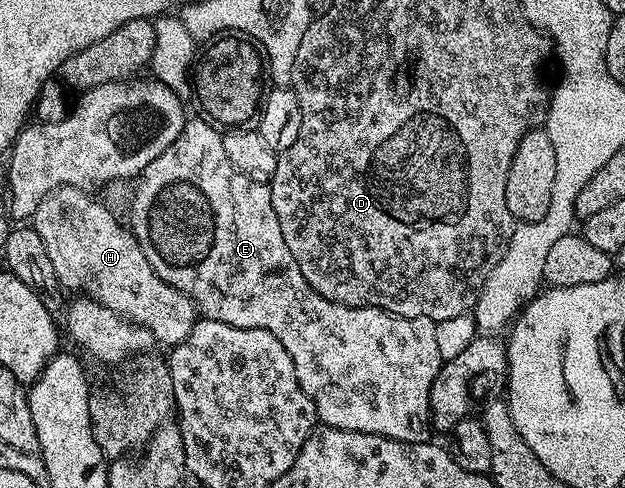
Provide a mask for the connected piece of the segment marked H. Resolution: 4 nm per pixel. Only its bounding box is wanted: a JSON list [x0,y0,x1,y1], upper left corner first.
[31,186,199,348]

